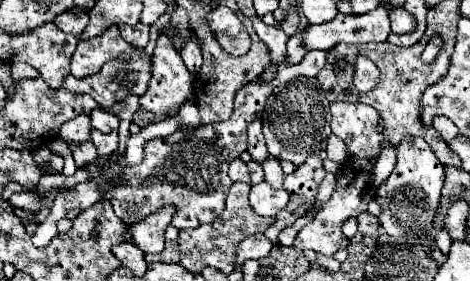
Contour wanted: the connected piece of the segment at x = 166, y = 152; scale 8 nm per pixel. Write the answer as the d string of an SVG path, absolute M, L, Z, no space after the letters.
M258 16L252 18L252 24L254 24L254 32L258 34L258 38L264 44L268 44L270 58L272 58L272 64L278 66L278 74L268 84L266 82L246 84L236 94L234 114L226 122L204 124L204 126L194 128L190 132L178 130L166 138L154 138L154 142L146 142L146 154L142 158L142 162L138 162L138 166L126 166L126 162L122 162L124 154L110 156L104 164L92 162L92 164L84 166L84 170L88 172L88 180L100 176L104 168L110 168L116 164L124 168L122 178L114 178L114 186L102 194L102 198L112 204L116 216L122 222L136 224L142 218L146 218L150 212L160 210L162 206L176 208L176 216L174 216L172 224L180 230L214 222L224 210L224 200L226 200L226 194L232 184L228 178L228 164L248 148L246 128L252 120L260 118L260 114L264 110L264 102L272 94L274 86L278 86L282 82L290 82L292 78L298 78L300 74L302 76L316 76L324 68L326 58L328 58L328 50L306 52L302 68L300 68L300 64L296 64L296 66L286 64L286 60L284 60L286 58L286 34L280 28L266 26Z

